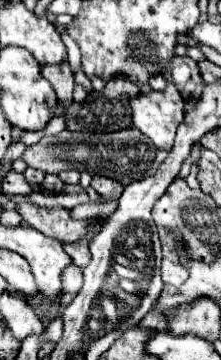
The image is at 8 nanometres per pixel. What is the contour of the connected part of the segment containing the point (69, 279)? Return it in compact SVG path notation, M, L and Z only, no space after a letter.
M69 264L63 270L61 284L63 284L63 290L61 290L61 296L59 296L59 304L61 304L61 310L65 310L65 306L71 304L71 300L79 294L79 290L83 286L83 272L81 272L81 268L75 266L75 264Z

